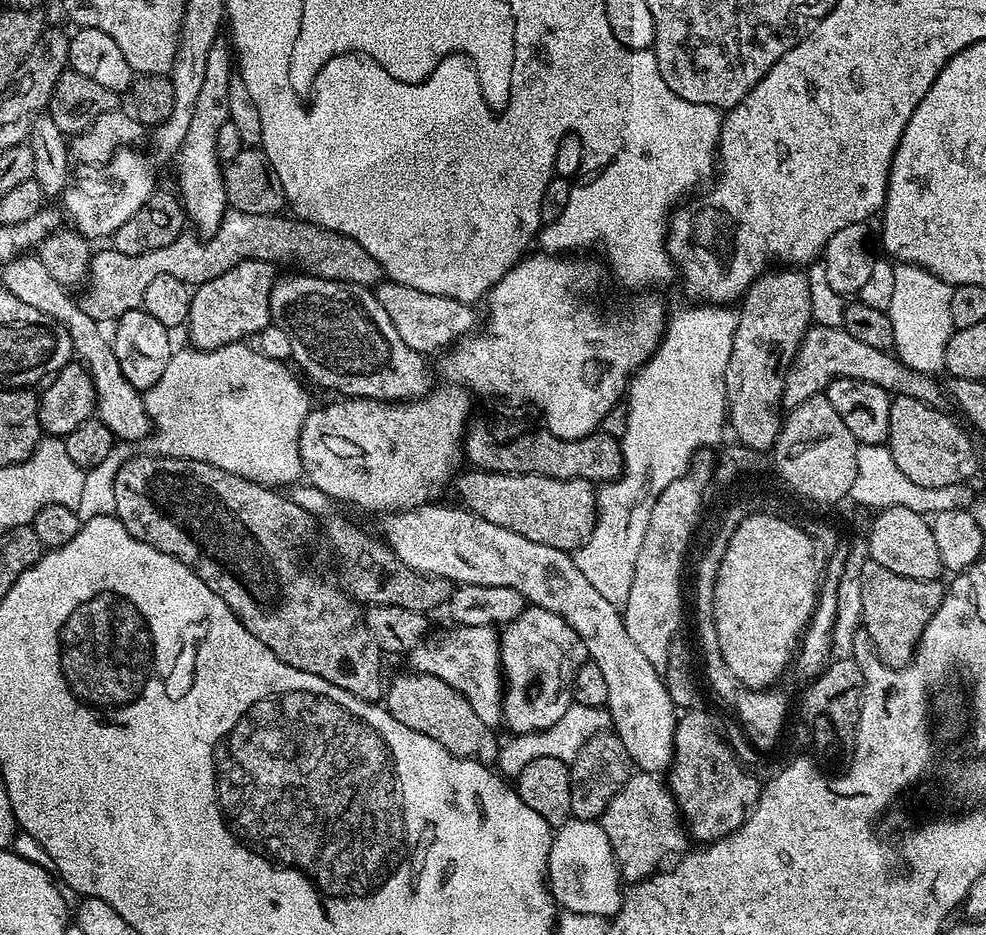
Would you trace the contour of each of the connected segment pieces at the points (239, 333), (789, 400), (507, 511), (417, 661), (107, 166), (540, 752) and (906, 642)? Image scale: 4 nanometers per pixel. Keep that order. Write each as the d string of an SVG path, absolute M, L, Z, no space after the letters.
M247 260L230 266L226 274L218 274L210 282L195 285L186 325L191 347L213 352L227 344L247 341L247 336L255 337L273 323L270 294L278 273L272 268L267 260Z
M815 325L802 338L792 365L788 367L782 404L788 410L797 408L799 404L806 402L806 398L827 393L832 380L854 378L870 382L874 386L882 386L882 390L892 396L909 396L918 402L929 404L932 408L943 409L945 389L928 372L931 371L902 363L891 351L874 350L874 346L858 342L858 338L852 337L844 327Z
M479 470L461 471L455 477L454 489L456 488L456 496L461 505L467 508L469 512L478 514L482 518L486 518L486 522L494 522L494 526L502 526L506 530L514 530L518 534L522 534L522 538L530 538L530 542L542 542L542 546L554 546L554 550L562 550L571 553L573 550L583 544L587 536L592 533L596 525L596 494L597 489L589 480L555 480L549 476L515 476L513 472L481 472Z
M490 625L464 627L449 627L449 632L444 632L441 636L433 635L431 638L425 639L410 654L412 660L411 667L417 672L425 672L426 674L434 674L438 678L442 678L442 682L446 682L450 686L454 686L454 690L458 690L470 702L470 706L474 706L474 714L478 714L478 718L482 718L482 722L486 722L486 726L495 729L501 723L502 713L504 711L504 686L505 681L502 679L502 669L500 666L500 641L497 629Z
M125 146L117 150L105 164L82 164L71 173L62 193L64 212L75 231L90 242L97 242L103 236L104 239L110 238L118 226L122 226L122 222L134 218L135 212L142 210L157 188L156 172L151 162L140 150Z
M574 702L566 710L566 714L562 714L562 718L558 718L558 722L554 722L554 726L541 732L527 732L508 738L512 740L505 739L500 745L500 753L496 759L495 767L505 777L514 778L520 773L522 766L530 766L530 762L534 758L558 758L565 762L571 762L578 754L578 750L582 750L582 746L586 746L586 742L590 738L594 738L594 734L607 732L611 728L612 714L607 707L595 708Z
M871 558L865 559L858 576L862 580L862 627L870 632L878 655L886 666L904 668L912 663L930 618L934 618L938 606L942 606L945 585L940 580L902 578L902 574L878 566L878 562Z

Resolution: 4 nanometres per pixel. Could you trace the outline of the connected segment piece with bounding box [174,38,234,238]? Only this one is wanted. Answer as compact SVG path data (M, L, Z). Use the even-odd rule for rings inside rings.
M217 38L206 54L206 74L198 99L194 102L194 114L190 114L190 126L186 138L182 138L180 151L174 157L176 178L180 182L178 195L184 205L187 223L194 227L201 238L213 236L222 226L222 218L230 210L227 200L225 165L218 158L218 129L226 126L230 114L230 86L234 79L234 48L227 39Z

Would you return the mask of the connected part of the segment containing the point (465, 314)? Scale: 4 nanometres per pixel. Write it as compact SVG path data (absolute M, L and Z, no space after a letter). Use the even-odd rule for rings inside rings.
M390 279L375 285L374 291L382 310L386 310L390 322L394 322L394 330L398 330L402 342L415 352L429 354L447 350L475 329L472 327L476 324L477 309L473 305L454 298L442 298L442 294L425 294L422 290L414 290L414 286L396 284Z

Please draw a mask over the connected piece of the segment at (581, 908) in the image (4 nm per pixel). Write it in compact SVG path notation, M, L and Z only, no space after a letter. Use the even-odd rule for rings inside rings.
M570 818L561 828L555 829L552 845L548 851L548 886L553 900L563 911L574 914L594 914L605 918L615 917L620 905L624 903L625 889L620 888L620 884L622 885L620 868L616 864L614 850L603 826L594 820Z

